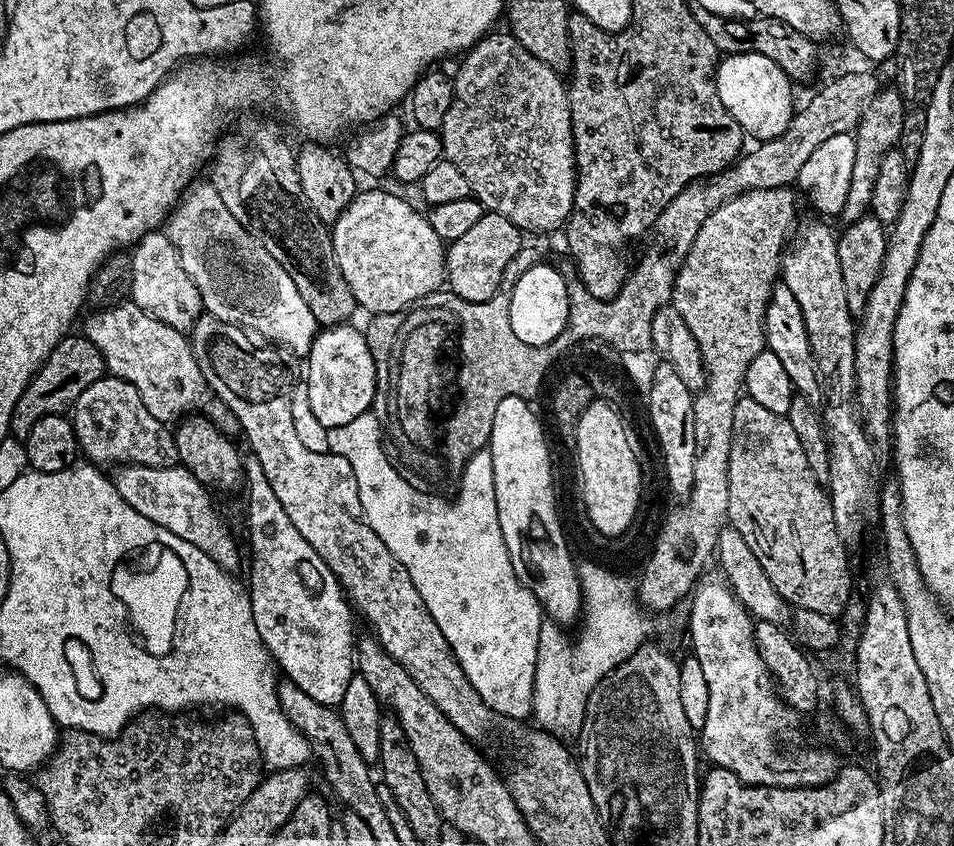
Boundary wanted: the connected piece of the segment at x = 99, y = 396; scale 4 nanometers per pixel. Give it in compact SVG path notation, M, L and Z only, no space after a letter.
M105 374L101 380L94 382L94 386L86 386L70 410L70 419L81 453L97 466L141 464L171 468L177 463L173 429L165 421L154 418L154 414L146 410L138 390L122 378Z

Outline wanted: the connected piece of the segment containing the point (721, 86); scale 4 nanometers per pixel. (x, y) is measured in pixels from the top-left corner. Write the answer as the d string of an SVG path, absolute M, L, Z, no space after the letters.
M733 52L725 55L716 66L716 85L718 86L718 98L722 106L738 122L738 126L749 137L757 136L757 141L772 140L782 136L783 132L791 124L794 113L792 106L793 81L785 74L766 54L754 54L753 52Z

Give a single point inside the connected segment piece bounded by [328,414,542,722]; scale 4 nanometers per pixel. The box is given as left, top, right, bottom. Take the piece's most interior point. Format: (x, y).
(454, 553)

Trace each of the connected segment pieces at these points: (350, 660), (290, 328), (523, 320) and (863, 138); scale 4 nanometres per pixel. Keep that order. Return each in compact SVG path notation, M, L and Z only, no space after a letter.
M251 449L241 451L240 461L244 472L246 493L246 516L248 518L248 544L252 547L252 584L250 595L254 610L254 626L258 626L258 634L268 647L269 654L278 665L286 680L302 689L303 693L318 703L339 706L342 694L346 694L346 686L357 671L356 654L358 651L358 635L352 625L354 608L345 591L340 586L340 579L330 570L330 566L320 557L318 550L302 538L302 533L290 522L286 510L275 497L262 469L262 462Z
M204 182L204 185L186 200L171 213L166 224L166 235L169 242L176 247L182 270L186 270L190 282L194 282L198 290L203 311L222 322L255 334L261 341L286 348L297 357L307 357L318 325L314 314L310 314L310 306L306 306L302 294L298 294L290 274L286 274L286 270L282 270L282 266L278 266L278 262L274 262L274 258L270 258L264 247L242 226L242 222L238 222L238 218L234 218L234 214L226 210L226 202L218 198L211 183Z
M537 262L519 273L512 284L508 327L524 344L549 344L568 327L568 280L552 264Z
M881 87L868 100L854 131L856 137L854 174L850 174L850 190L846 194L846 206L839 214L839 219L844 220L845 225L860 220L871 209L880 158L885 152L891 152L899 145L905 115L906 105L895 87Z

